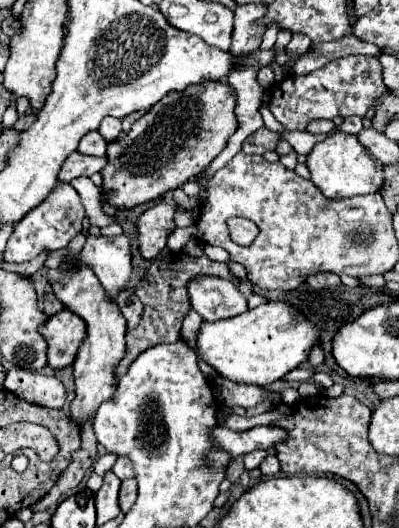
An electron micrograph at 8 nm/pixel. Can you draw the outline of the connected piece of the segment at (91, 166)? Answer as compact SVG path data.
M72 152L68 160L62 164L58 178L62 182L70 182L78 176L92 176L96 172L102 172L106 164L106 156L84 156L80 152Z

